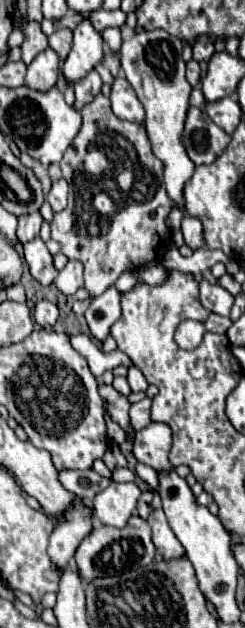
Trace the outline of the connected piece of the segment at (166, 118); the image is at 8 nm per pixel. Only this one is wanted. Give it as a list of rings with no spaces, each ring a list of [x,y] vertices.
[[[139,30],[133,38],[123,42],[119,50],[119,60],[125,72],[125,78],[129,80],[129,84],[133,86],[133,90],[137,92],[137,98],[145,108],[147,136],[149,136],[153,154],[163,164],[167,194],[175,202],[175,206],[183,212],[181,232],[183,232],[185,244],[191,250],[199,250],[199,248],[205,250],[203,222],[197,216],[187,214],[185,198],[183,198],[183,188],[191,180],[195,172],[195,164],[187,156],[181,140],[181,132],[189,110],[189,94],[191,94],[191,84],[185,80],[185,60],[181,58],[181,40],[167,34],[165,30],[151,30],[151,32]]]

